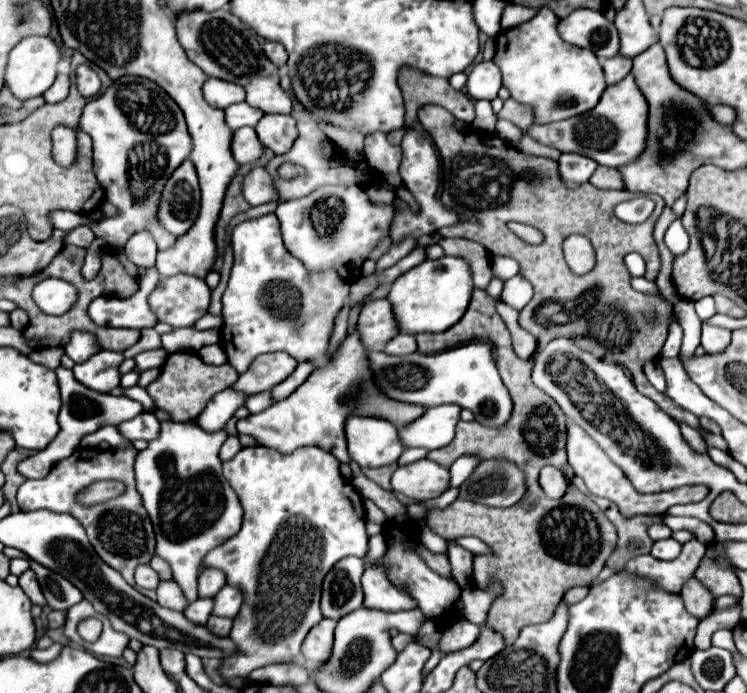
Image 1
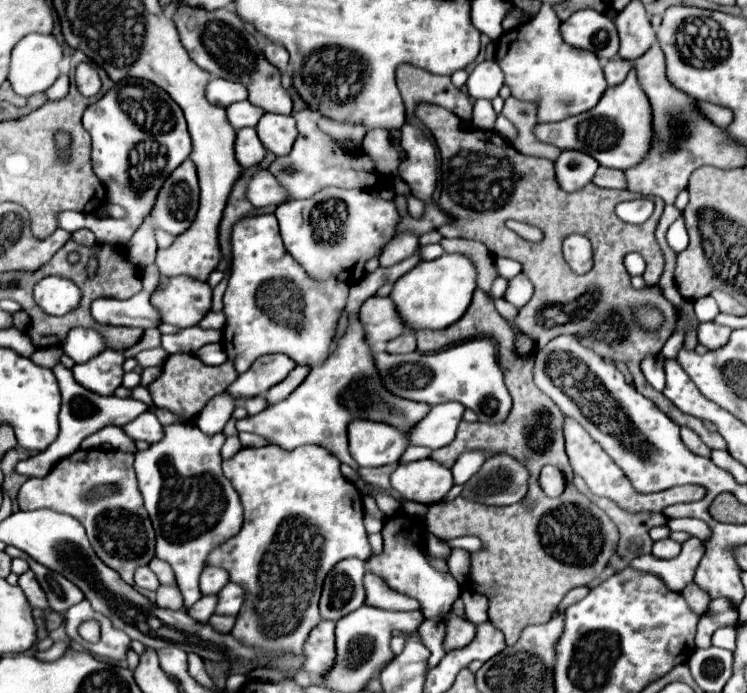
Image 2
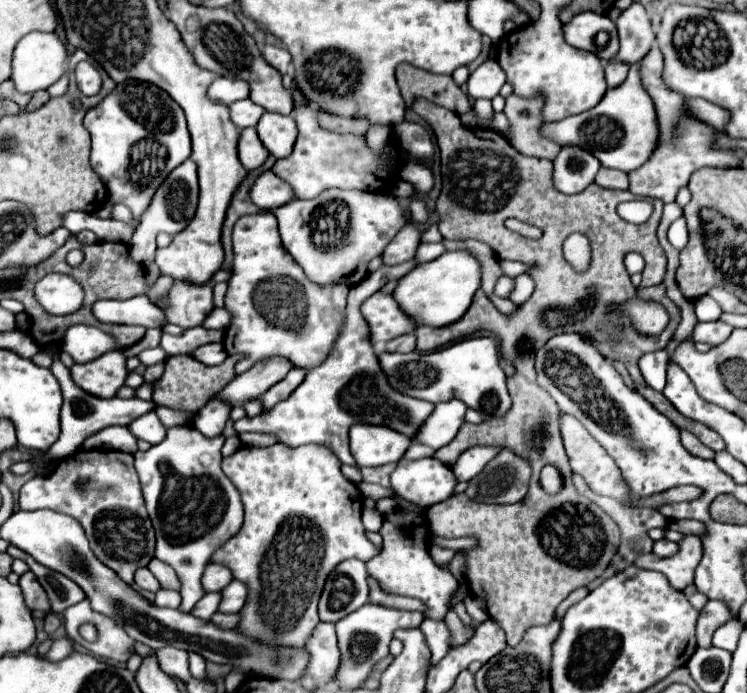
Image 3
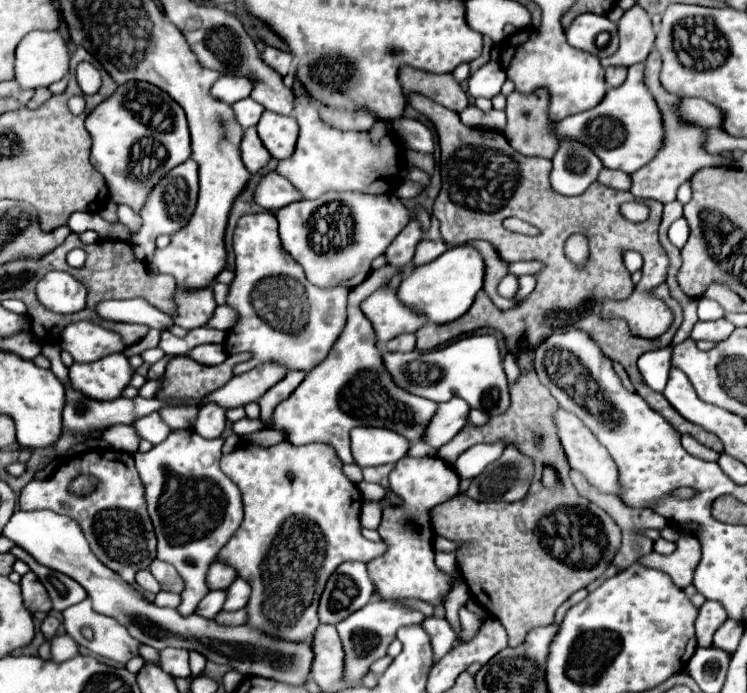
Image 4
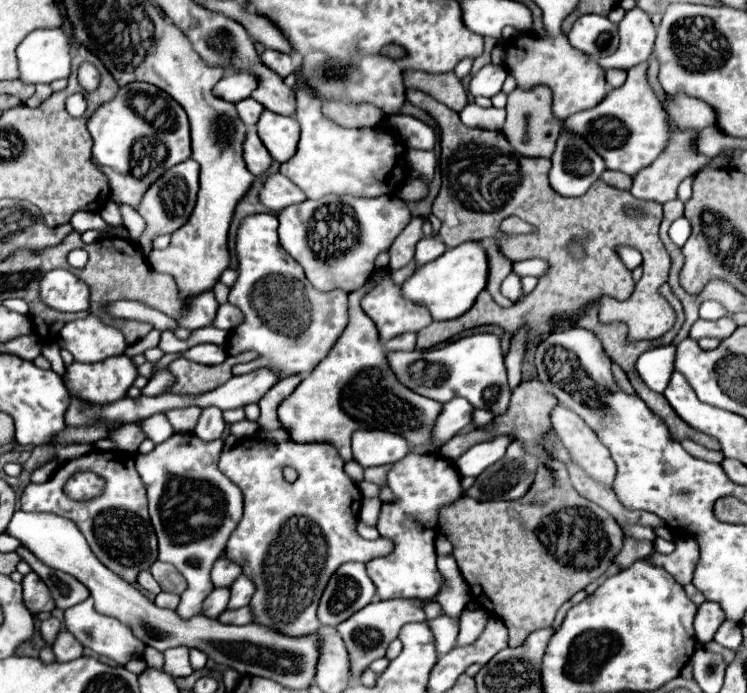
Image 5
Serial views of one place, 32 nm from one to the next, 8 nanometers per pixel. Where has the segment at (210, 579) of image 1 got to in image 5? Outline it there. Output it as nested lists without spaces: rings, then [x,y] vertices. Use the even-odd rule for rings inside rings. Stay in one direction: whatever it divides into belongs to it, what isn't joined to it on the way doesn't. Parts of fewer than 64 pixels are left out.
[[[220,558],[212,568],[212,582],[216,588],[230,586],[240,574],[242,574],[242,568],[236,562],[232,562],[230,558]]]

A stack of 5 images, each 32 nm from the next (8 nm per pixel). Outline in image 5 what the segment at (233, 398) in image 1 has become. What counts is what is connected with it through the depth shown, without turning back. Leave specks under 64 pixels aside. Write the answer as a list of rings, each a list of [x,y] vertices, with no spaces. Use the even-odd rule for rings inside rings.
[[[204,408],[202,410],[202,416],[198,420],[198,426],[196,426],[196,436],[204,442],[210,442],[210,440],[218,440],[224,432],[224,418],[222,418],[222,410],[218,408]]]

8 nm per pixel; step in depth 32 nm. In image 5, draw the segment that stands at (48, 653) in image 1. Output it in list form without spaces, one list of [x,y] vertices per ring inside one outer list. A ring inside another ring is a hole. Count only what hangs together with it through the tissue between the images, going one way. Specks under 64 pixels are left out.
[[[62,630],[62,634],[58,634],[58,640],[52,646],[52,650],[54,650],[58,662],[70,662],[84,654],[84,646],[68,630]]]

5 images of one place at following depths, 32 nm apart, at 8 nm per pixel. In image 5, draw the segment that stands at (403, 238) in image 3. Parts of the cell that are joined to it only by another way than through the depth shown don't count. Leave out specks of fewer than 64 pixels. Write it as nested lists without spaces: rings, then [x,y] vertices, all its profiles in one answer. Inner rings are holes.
[[[414,216],[410,220],[410,224],[400,232],[400,236],[392,242],[392,246],[390,246],[390,266],[400,268],[400,266],[406,266],[414,258],[414,248],[418,244],[418,240],[424,236],[422,224],[424,224],[422,216]]]

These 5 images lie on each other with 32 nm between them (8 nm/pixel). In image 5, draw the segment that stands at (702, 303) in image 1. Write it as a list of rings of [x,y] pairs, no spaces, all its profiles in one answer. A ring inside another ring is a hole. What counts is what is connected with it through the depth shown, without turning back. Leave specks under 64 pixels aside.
[[[708,300],[708,302],[704,302],[700,306],[700,318],[704,318],[704,320],[718,320],[718,318],[724,318],[726,314],[728,312],[726,312],[726,308],[720,302]]]

